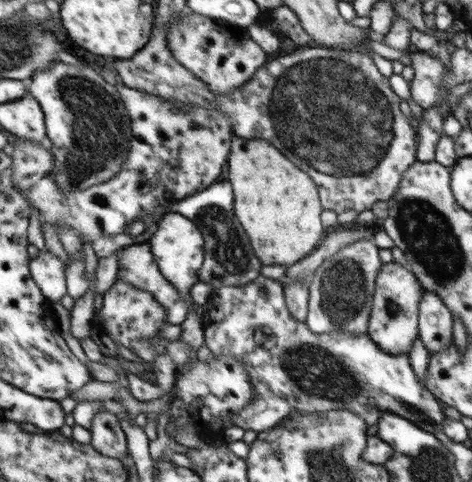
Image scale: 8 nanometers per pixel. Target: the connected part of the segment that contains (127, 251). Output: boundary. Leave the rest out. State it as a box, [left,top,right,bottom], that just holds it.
[117,241,189,325]

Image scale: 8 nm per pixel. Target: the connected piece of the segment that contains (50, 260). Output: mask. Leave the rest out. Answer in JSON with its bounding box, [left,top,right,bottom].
[30,249,66,303]

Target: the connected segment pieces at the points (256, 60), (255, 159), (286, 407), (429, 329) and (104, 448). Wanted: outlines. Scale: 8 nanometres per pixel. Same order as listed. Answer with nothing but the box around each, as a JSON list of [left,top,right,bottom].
[[167,12,268,95],[228,136,324,267],[205,276,444,432],[419,289,454,353],[89,410,130,461]]

